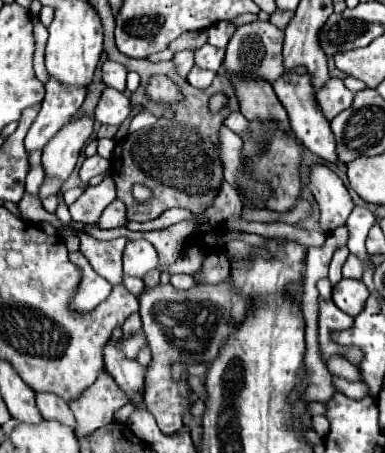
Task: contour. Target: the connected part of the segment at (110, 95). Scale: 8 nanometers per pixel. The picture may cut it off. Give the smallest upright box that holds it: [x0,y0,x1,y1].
[94,88,130,126]

